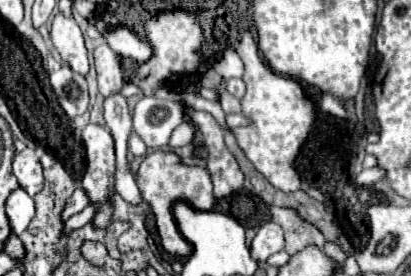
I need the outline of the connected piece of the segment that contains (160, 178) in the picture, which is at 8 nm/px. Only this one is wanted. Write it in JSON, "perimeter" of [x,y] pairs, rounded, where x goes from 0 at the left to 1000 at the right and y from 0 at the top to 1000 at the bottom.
{"perimeter":[[[363,551],[345,583],[328,649],[345,721],[367,746],[382,790],[392,891],[421,935],[450,935],[465,899],[455,899],[455,870],[445,870],[436,841],[431,797],[421,783],[421,739],[440,725],[470,746],[474,761],[513,761],[513,659],[479,659],[479,601],[445,601],[426,551]]]}

